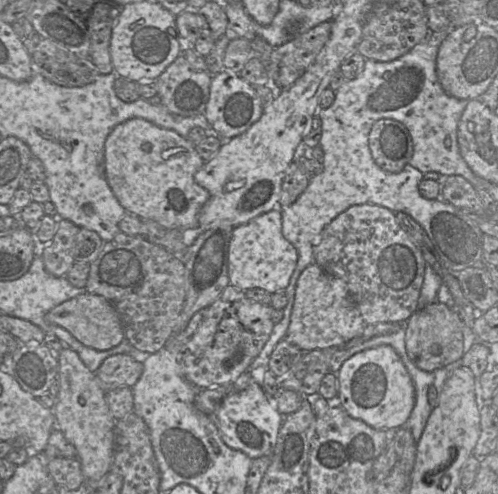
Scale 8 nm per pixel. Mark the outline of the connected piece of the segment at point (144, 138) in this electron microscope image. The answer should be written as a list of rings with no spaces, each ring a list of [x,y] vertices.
[[[132,118],[115,126],[104,144],[105,178],[121,206],[127,213],[140,219],[155,221],[166,229],[186,231],[197,227],[200,209],[210,197],[209,192],[194,179],[195,173],[204,164],[205,161],[187,137],[182,137],[173,130],[158,127],[142,118]]]

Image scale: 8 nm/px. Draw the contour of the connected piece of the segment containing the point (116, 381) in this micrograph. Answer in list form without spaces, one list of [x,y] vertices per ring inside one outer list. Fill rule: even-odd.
[[[117,354],[106,358],[95,376],[106,392],[120,387],[132,387],[143,372],[143,364],[129,354]]]

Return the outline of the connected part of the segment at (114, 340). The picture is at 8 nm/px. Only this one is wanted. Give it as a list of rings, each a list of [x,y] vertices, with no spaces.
[[[85,293],[65,301],[48,311],[45,319],[66,329],[83,345],[98,351],[114,348],[125,339],[119,314],[104,297],[99,295]]]

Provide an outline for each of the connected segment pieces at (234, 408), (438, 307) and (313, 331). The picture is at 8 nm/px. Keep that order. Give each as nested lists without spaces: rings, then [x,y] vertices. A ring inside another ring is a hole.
[[[253,380],[244,390],[229,394],[221,401],[215,421],[227,446],[256,459],[272,455],[284,416],[274,407],[262,386]]]
[[[434,302],[420,306],[404,324],[407,354],[420,370],[434,372],[461,360],[464,354],[463,321],[446,304]]]
[[[315,262],[301,272],[296,284],[291,322],[284,339],[308,352],[344,345],[360,336],[366,325],[344,280],[329,274]]]

